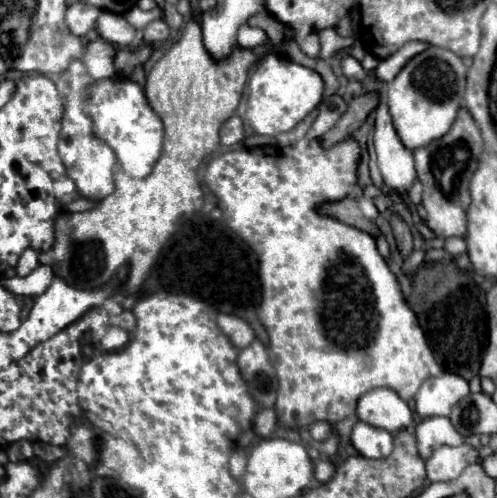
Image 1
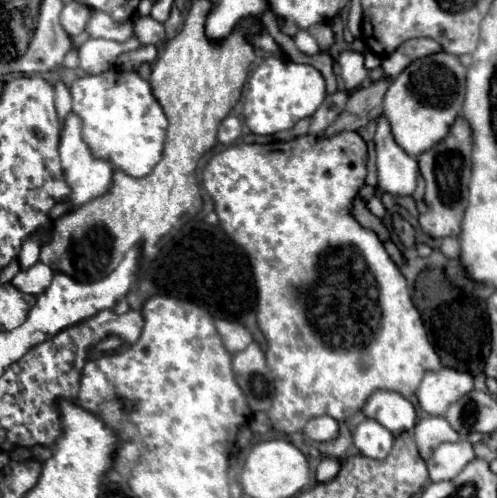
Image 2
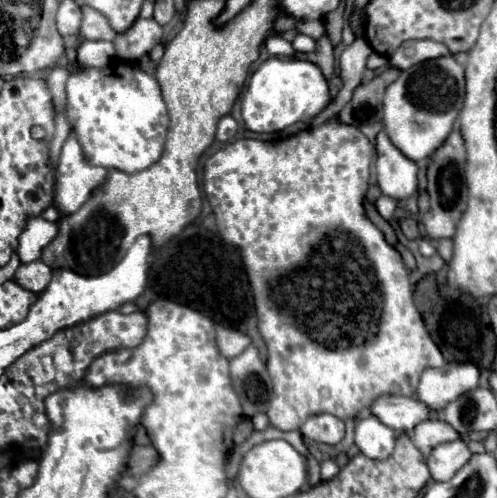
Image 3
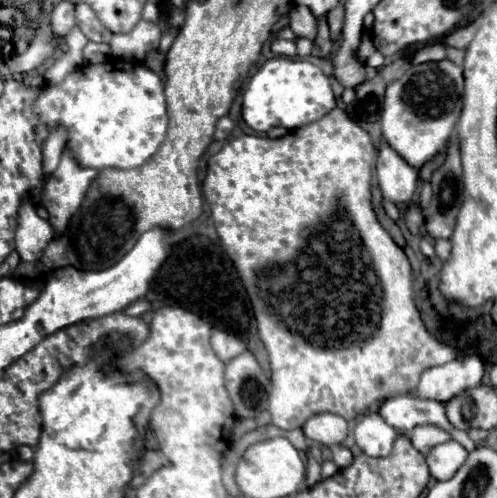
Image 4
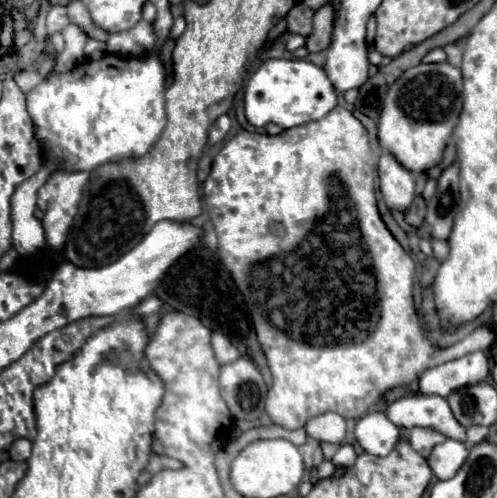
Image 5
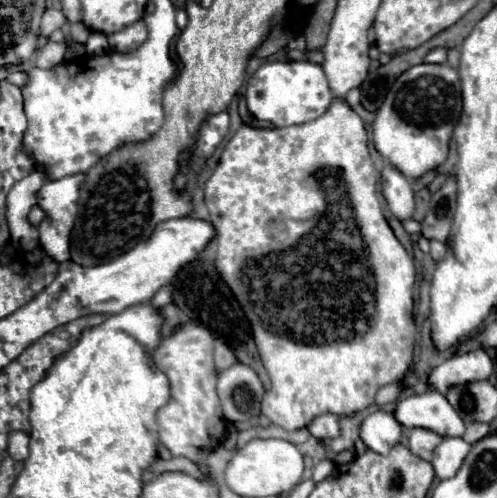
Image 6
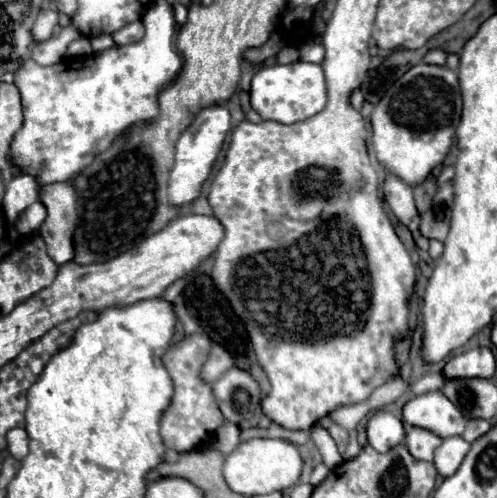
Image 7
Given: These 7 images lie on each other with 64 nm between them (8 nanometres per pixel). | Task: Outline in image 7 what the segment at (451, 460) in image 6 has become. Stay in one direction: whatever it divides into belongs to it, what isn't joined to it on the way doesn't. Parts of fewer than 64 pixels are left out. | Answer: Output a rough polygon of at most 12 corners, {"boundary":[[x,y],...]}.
{"boundary":[[460,436],[444,438],[434,454],[442,478],[460,468],[470,444]]}

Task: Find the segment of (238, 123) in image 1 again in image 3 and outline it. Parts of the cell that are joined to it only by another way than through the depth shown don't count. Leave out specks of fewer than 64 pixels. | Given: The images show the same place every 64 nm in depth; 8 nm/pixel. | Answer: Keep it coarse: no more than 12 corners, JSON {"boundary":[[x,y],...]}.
{"boundary":[[224,116],[218,124],[216,138],[228,142],[238,132],[238,122]]}

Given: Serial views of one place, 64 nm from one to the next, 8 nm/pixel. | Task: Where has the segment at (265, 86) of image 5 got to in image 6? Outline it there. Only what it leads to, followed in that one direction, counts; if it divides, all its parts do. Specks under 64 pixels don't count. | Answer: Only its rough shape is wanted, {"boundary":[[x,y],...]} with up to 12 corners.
{"boundary":[[266,62],[246,88],[256,120],[320,118],[334,96],[320,64]]}

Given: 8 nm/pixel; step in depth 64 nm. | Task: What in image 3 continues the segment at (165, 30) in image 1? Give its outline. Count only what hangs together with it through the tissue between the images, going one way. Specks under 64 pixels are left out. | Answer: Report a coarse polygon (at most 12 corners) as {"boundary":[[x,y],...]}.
{"boundary":[[136,18],[114,44],[120,58],[140,60],[162,40],[154,18]]}

